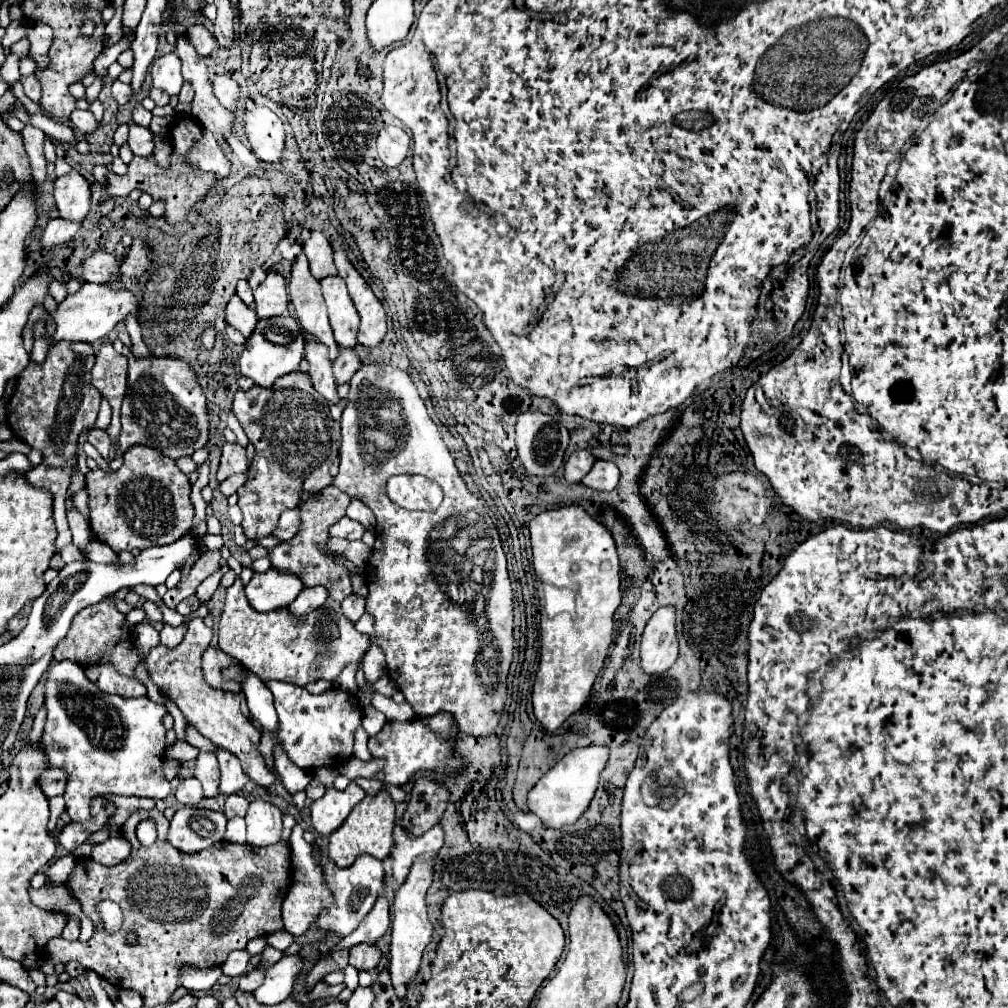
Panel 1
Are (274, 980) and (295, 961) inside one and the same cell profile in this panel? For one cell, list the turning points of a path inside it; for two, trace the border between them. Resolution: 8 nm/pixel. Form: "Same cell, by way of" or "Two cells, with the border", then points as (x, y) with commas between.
Same cell, by way of (286, 974)

